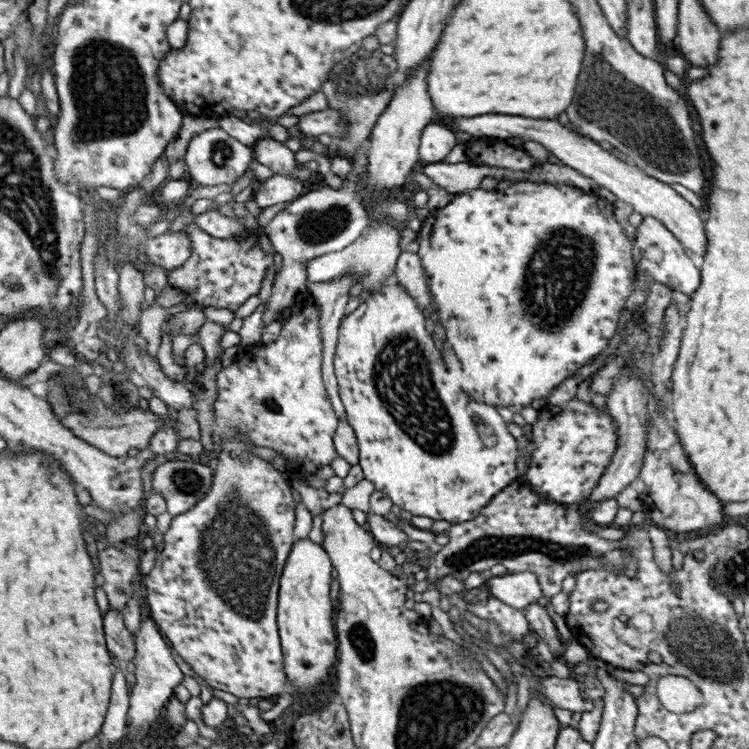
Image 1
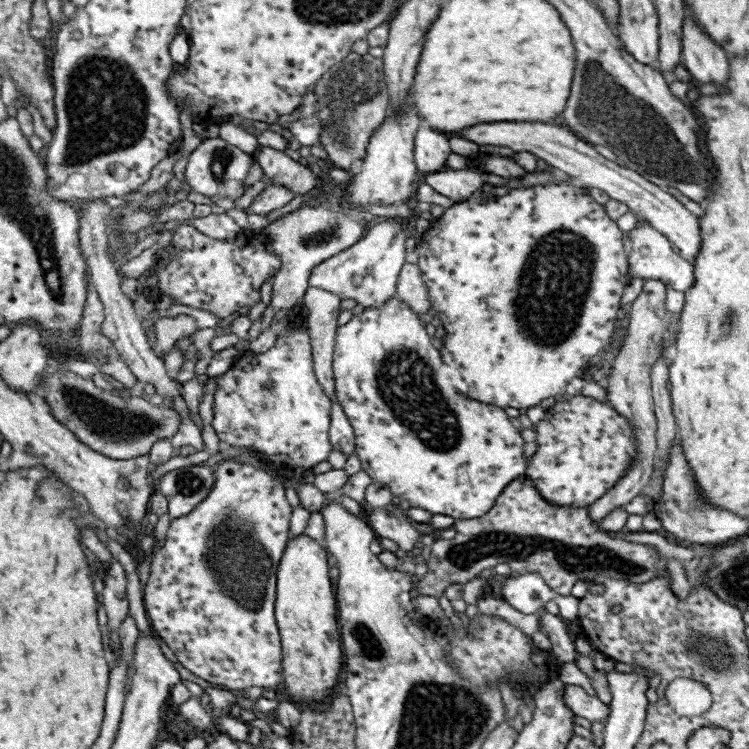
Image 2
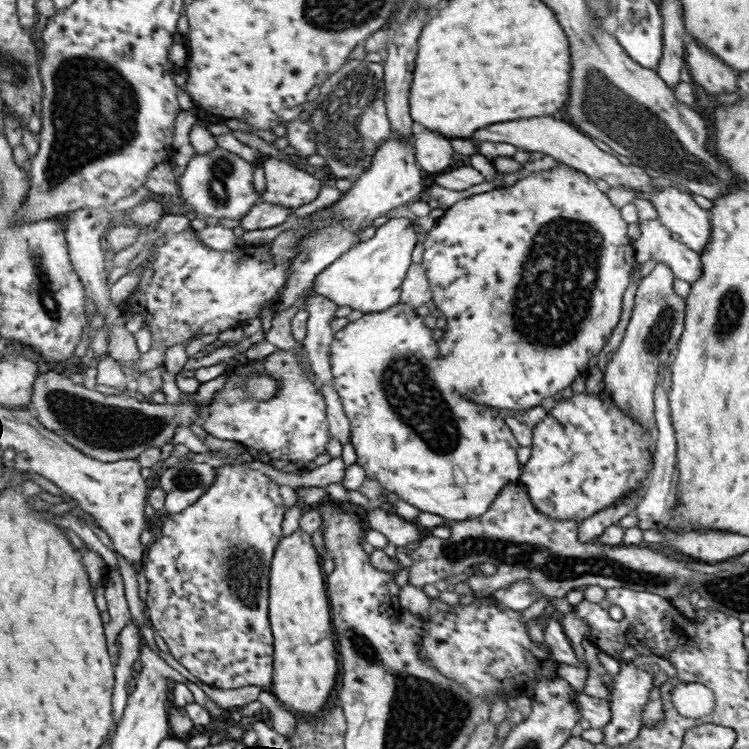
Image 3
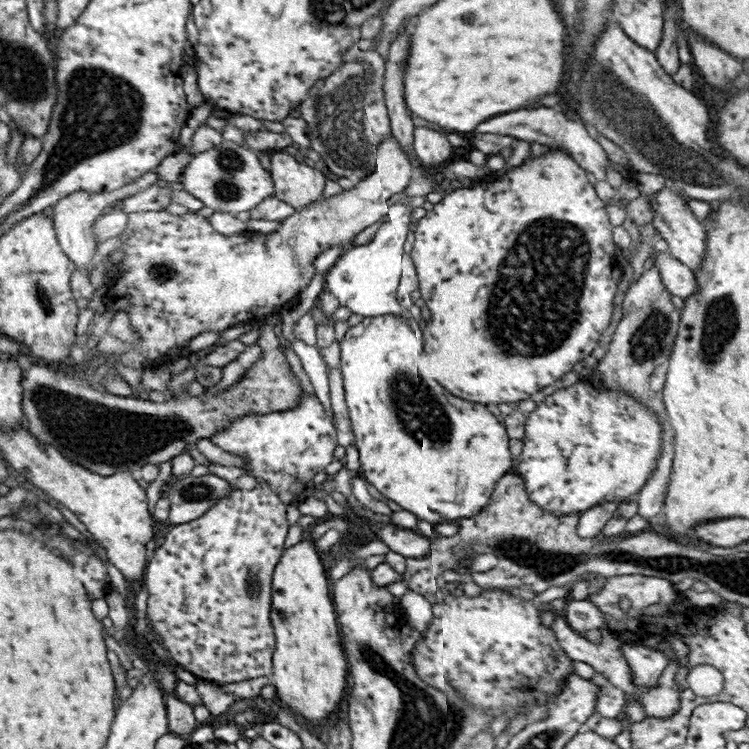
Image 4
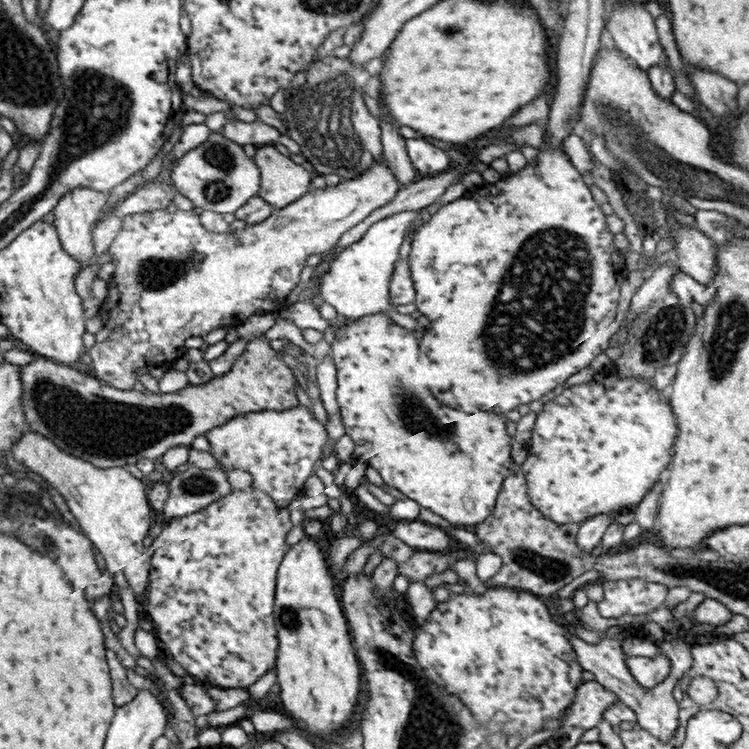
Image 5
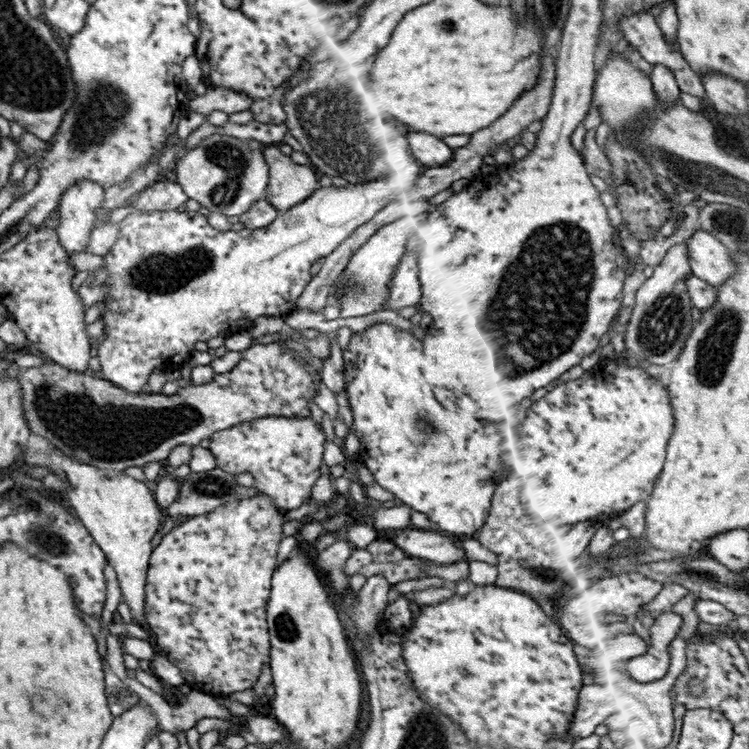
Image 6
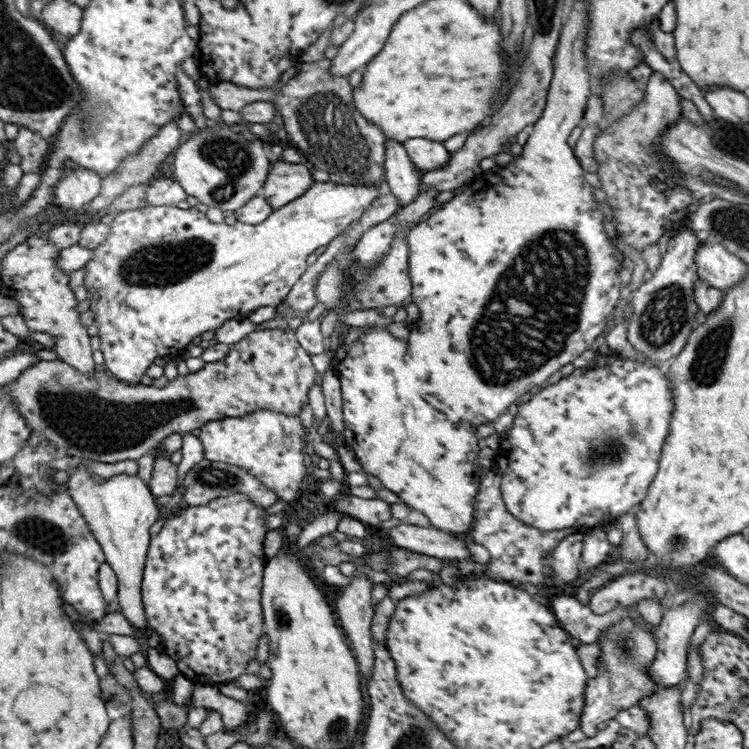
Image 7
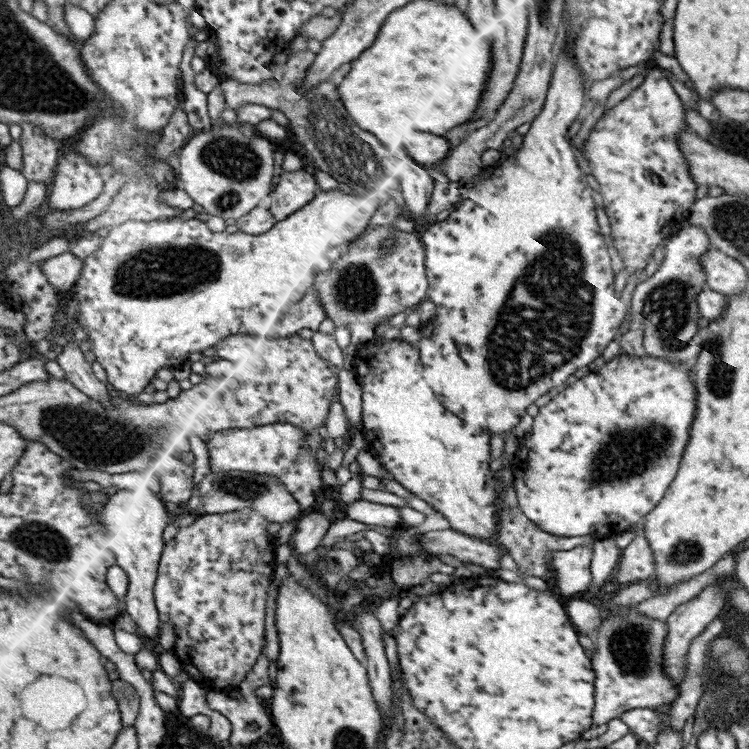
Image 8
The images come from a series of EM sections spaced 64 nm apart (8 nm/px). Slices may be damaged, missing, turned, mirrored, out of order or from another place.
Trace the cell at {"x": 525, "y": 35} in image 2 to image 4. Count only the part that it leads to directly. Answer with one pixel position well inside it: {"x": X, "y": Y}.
{"x": 484, "y": 49}

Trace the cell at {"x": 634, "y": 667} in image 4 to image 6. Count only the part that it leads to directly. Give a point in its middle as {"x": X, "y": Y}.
{"x": 647, "y": 668}

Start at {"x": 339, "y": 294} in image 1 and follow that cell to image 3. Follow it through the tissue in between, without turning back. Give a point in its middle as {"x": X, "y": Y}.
{"x": 318, "y": 342}

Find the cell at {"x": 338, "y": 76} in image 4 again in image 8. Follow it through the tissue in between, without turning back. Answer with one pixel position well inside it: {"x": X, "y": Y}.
{"x": 322, "y": 128}

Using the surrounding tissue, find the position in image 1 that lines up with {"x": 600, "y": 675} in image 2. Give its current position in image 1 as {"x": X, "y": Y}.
{"x": 592, "y": 671}

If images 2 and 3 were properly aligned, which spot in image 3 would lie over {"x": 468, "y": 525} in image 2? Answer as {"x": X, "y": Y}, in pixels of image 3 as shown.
{"x": 462, "y": 524}

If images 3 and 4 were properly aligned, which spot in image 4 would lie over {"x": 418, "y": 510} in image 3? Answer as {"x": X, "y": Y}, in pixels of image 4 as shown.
{"x": 422, "y": 520}

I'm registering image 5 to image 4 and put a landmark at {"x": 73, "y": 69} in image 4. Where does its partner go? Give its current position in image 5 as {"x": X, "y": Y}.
{"x": 71, "y": 66}

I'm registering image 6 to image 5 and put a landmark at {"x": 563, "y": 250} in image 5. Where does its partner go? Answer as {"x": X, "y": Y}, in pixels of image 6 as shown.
{"x": 566, "y": 244}

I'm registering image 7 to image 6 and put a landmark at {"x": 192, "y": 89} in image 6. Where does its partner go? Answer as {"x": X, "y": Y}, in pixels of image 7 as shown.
{"x": 189, "y": 90}

